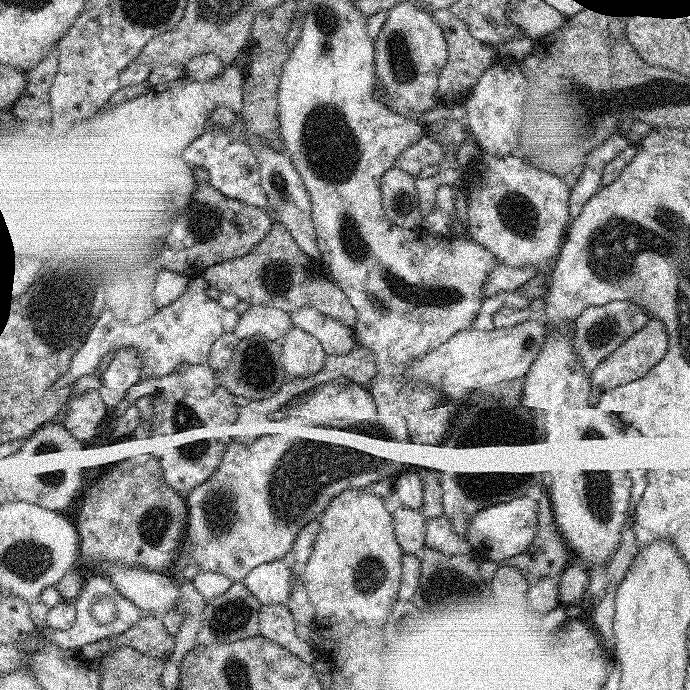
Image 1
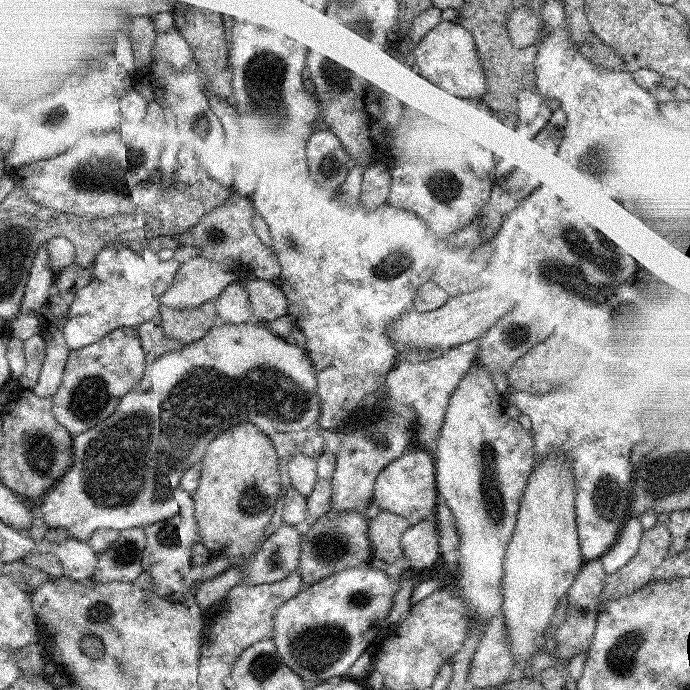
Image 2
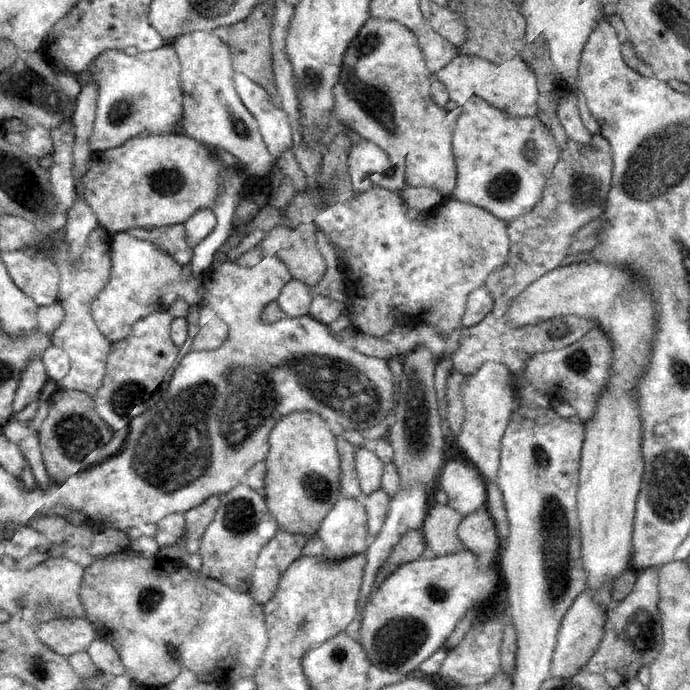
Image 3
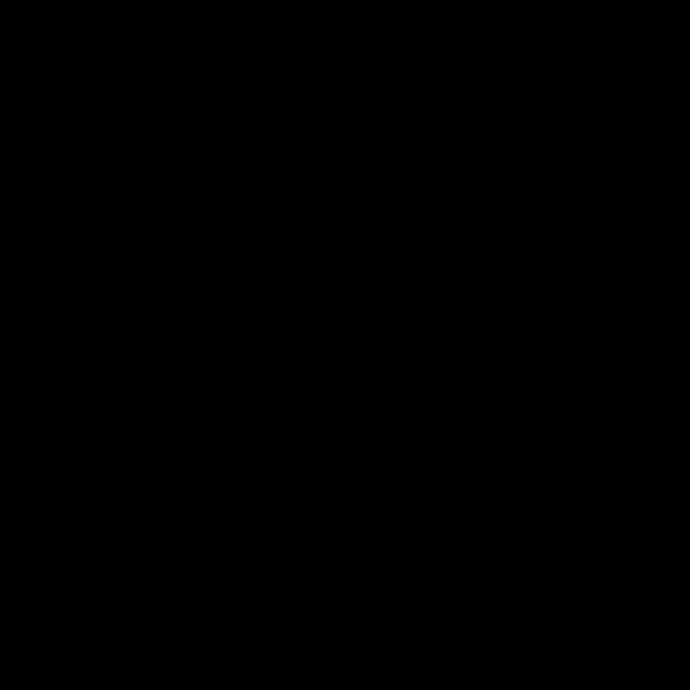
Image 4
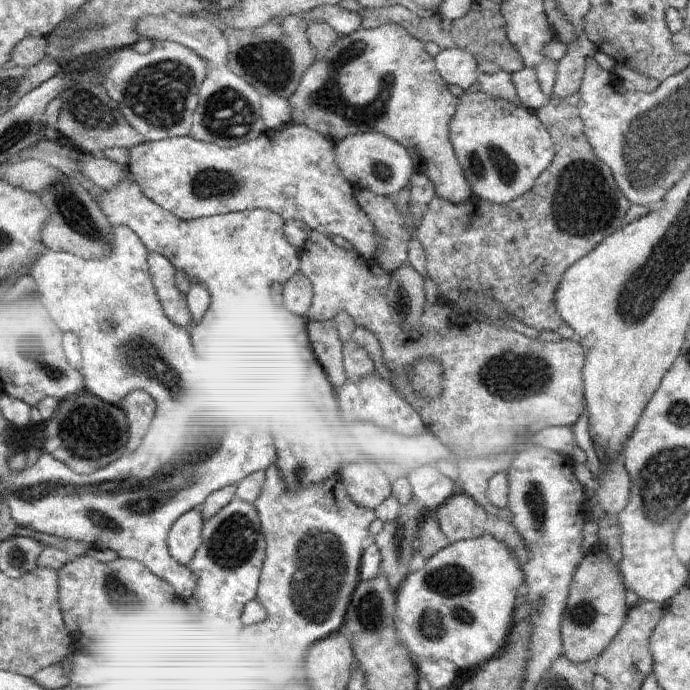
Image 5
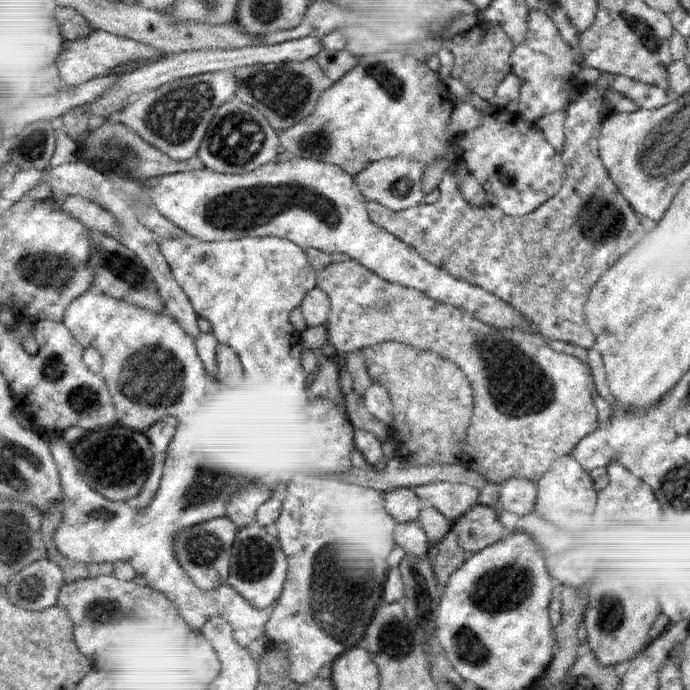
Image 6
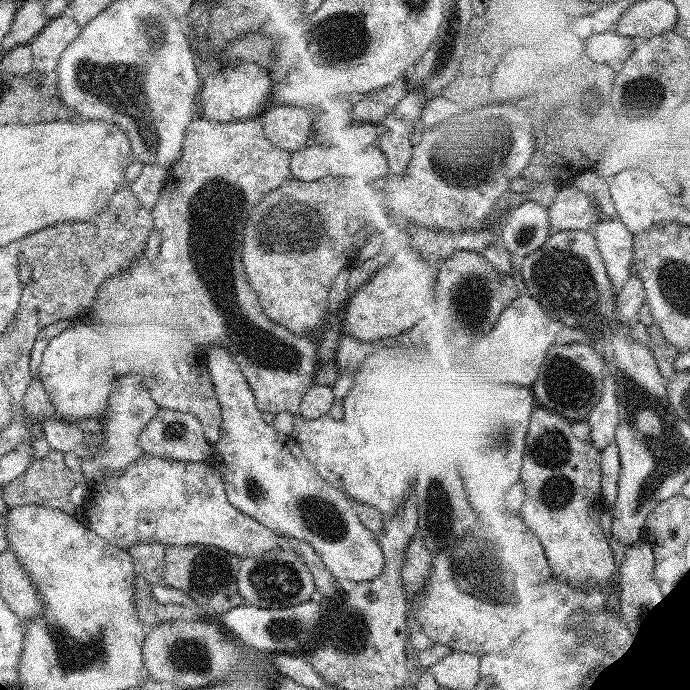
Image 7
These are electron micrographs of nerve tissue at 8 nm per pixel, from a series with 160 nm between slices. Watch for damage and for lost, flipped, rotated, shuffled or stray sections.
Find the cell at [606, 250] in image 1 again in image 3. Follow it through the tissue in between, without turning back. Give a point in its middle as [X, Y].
[668, 217]

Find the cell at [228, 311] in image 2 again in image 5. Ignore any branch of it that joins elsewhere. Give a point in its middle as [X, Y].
[298, 294]

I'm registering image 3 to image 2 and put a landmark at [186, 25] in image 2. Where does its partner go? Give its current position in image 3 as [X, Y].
[230, 47]

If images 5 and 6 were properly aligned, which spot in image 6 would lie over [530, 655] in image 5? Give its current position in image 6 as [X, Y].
[551, 672]

